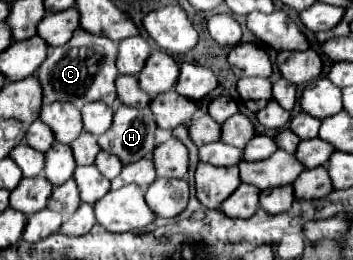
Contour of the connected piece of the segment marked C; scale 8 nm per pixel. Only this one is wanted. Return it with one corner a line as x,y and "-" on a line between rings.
76,29
74,37
66,45
50,49
46,61
38,69
38,79
44,91
44,103
70,101
76,107
82,107
90,101
104,101
108,105
114,105
116,77
116,43
100,35
92,35
84,29

